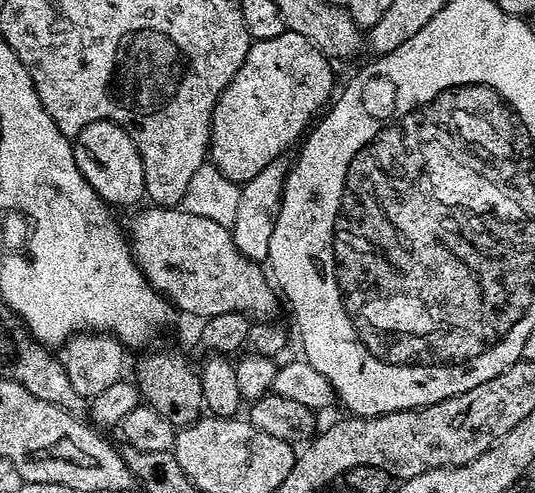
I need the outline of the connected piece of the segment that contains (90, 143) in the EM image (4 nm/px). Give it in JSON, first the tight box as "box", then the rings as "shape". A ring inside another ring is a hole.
{"box":[72,118,146,207],"shape":[[[110,118],[95,120],[83,127],[72,143],[79,172],[83,172],[87,184],[91,184],[91,188],[95,188],[97,195],[110,207],[136,207],[136,202],[146,197],[145,173],[139,148],[118,122],[112,122]]]}

